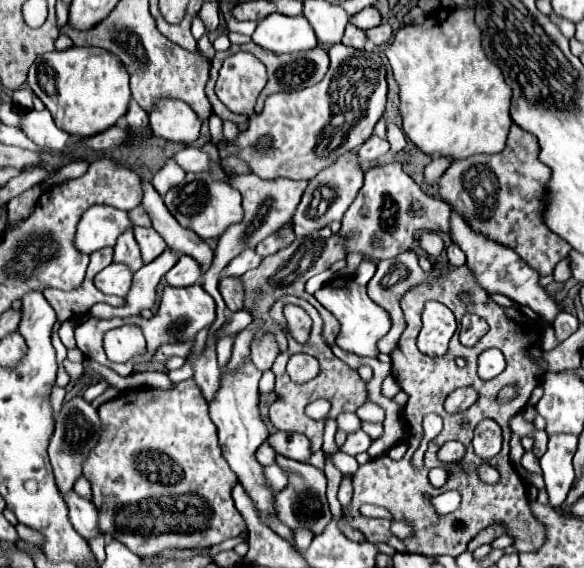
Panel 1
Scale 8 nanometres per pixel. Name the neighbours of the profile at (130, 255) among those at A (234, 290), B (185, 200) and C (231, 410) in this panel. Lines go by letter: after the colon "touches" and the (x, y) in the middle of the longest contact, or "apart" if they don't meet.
A: apart
B: apart
C: apart

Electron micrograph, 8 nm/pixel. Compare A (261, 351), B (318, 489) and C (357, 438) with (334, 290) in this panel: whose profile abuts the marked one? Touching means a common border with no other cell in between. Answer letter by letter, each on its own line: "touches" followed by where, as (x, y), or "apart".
A: apart
B: apart
C: apart

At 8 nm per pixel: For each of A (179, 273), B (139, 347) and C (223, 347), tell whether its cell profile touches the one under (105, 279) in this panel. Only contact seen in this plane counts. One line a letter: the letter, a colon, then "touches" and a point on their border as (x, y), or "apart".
A: apart
B: apart
C: apart

